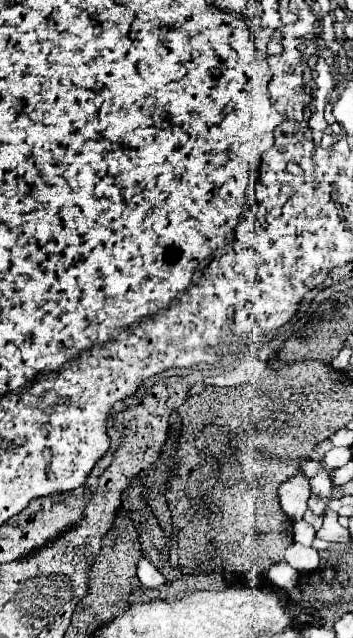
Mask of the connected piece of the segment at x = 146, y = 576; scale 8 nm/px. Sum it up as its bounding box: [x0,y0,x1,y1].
[136,558,166,588]

